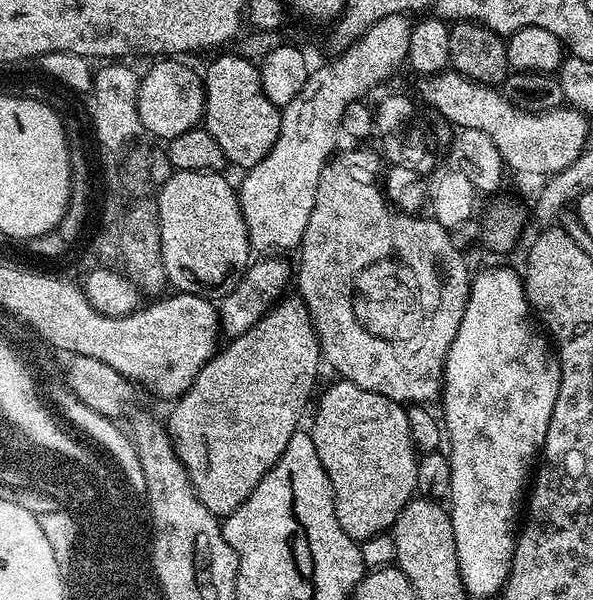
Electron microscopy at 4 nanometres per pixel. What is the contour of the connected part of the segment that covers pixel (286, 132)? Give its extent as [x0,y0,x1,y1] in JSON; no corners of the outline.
[239,16,410,254]

